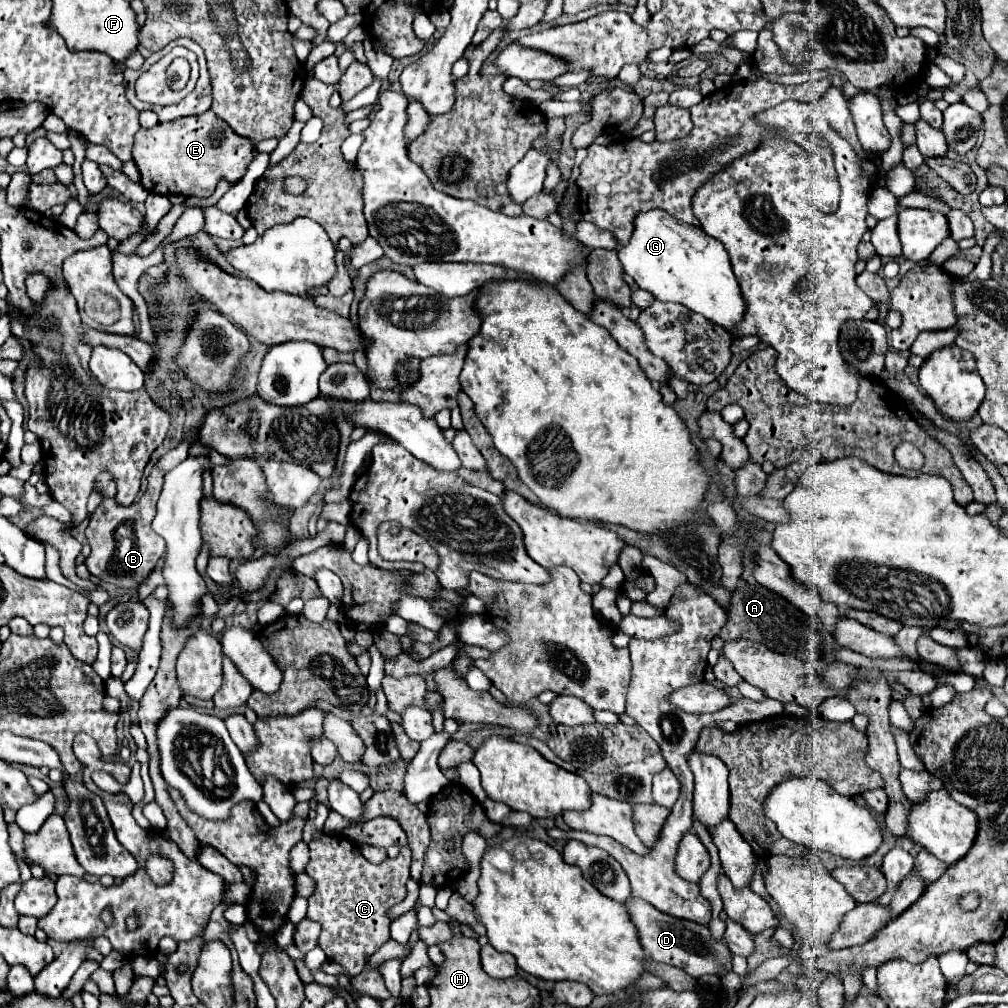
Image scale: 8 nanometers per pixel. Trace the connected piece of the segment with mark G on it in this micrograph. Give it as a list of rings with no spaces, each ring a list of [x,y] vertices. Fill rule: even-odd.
[[[647,210],[635,216],[635,230],[627,246],[619,248],[619,260],[623,264],[623,270],[635,280],[635,284],[641,290],[651,292],[657,300],[669,300],[669,302],[679,302],[687,306],[693,312],[703,314],[711,322],[717,322],[725,330],[733,330],[733,326],[743,318],[743,298],[739,294],[739,284],[737,278],[731,270],[729,254],[723,248],[723,244],[709,234],[705,234],[701,228],[681,222],[673,218],[665,210]]]

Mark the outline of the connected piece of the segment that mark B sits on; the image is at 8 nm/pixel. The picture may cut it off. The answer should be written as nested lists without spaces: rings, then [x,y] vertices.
[[[151,470],[147,490],[137,502],[133,502],[131,506],[121,506],[113,498],[105,498],[89,516],[89,524],[85,528],[85,538],[91,546],[91,554],[85,560],[89,572],[107,584],[115,584],[127,594],[137,592],[137,588],[149,578],[149,574],[155,570],[159,558],[165,552],[165,542],[151,530],[155,502],[159,498],[161,486],[163,472]]]

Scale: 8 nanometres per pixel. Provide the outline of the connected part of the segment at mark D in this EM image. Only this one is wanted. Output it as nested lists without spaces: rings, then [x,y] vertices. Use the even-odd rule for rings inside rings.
[[[633,896],[625,902],[625,906],[627,906],[627,912],[631,916],[631,922],[639,930],[639,942],[651,960],[677,966],[691,976],[719,974],[721,966],[731,970],[729,948],[723,942],[713,940],[707,926],[691,922],[691,920],[669,916],[665,912],[659,912],[655,906],[649,906],[649,902],[633,898]]]

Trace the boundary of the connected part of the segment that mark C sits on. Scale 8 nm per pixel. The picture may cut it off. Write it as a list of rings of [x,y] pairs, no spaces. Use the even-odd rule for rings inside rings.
[[[325,834],[319,840],[311,840],[309,848],[311,860],[305,872],[317,882],[317,888],[309,898],[307,918],[317,920],[323,926],[319,948],[353,978],[367,966],[367,958],[389,940],[389,908],[405,900],[411,850],[403,846],[397,858],[385,858],[381,864],[371,864],[363,858],[359,846],[341,834]]]

